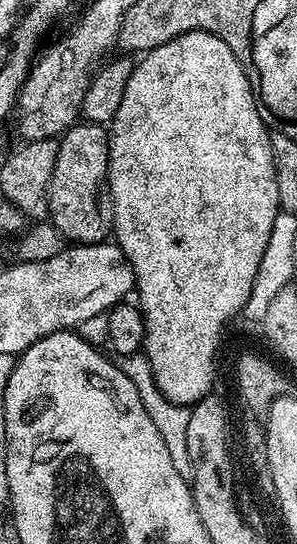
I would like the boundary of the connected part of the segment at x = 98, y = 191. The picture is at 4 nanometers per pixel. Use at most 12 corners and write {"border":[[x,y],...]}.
{"border":[[110,135],[58,138],[48,220],[70,244],[103,241]]}

